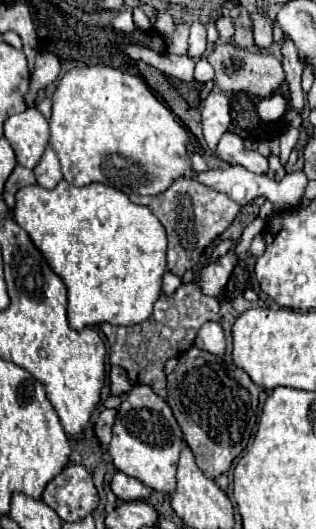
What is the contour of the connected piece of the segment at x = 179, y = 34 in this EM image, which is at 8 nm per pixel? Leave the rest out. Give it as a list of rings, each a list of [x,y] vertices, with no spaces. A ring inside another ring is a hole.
[[[178,23],[174,29],[174,35],[168,41],[168,51],[176,53],[176,55],[186,55],[188,49],[188,33],[190,33],[190,25],[188,23]]]

